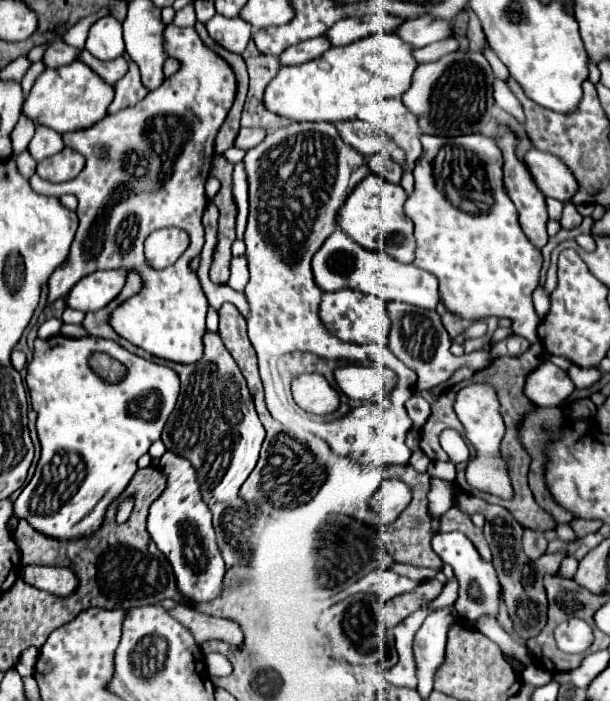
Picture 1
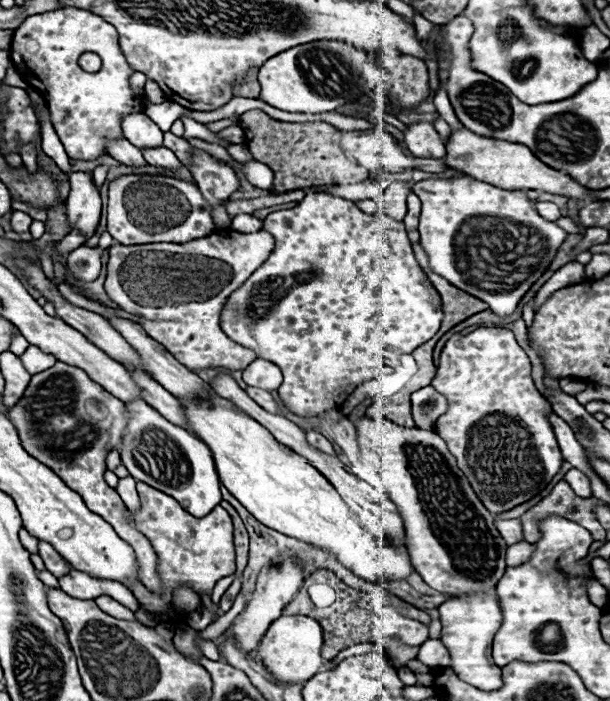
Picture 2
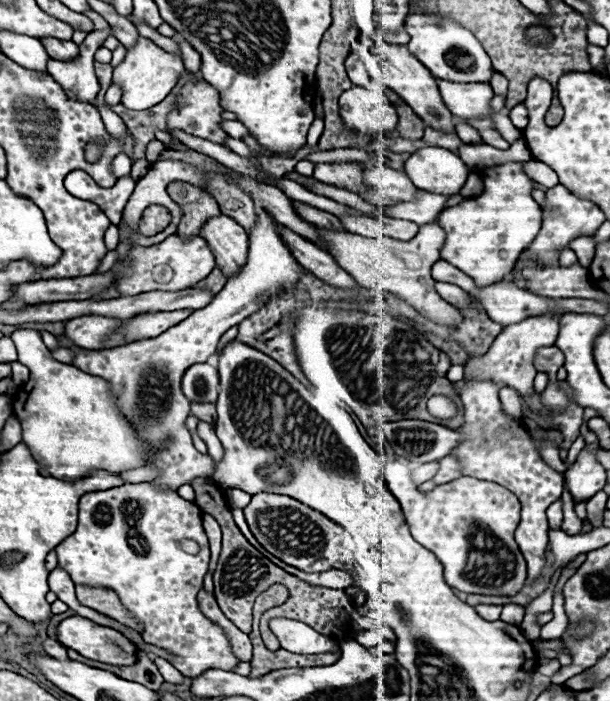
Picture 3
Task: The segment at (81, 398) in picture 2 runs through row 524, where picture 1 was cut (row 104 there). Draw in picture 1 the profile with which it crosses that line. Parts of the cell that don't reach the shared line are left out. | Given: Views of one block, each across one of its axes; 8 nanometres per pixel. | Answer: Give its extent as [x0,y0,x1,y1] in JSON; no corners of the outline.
[110,62,150,112]

